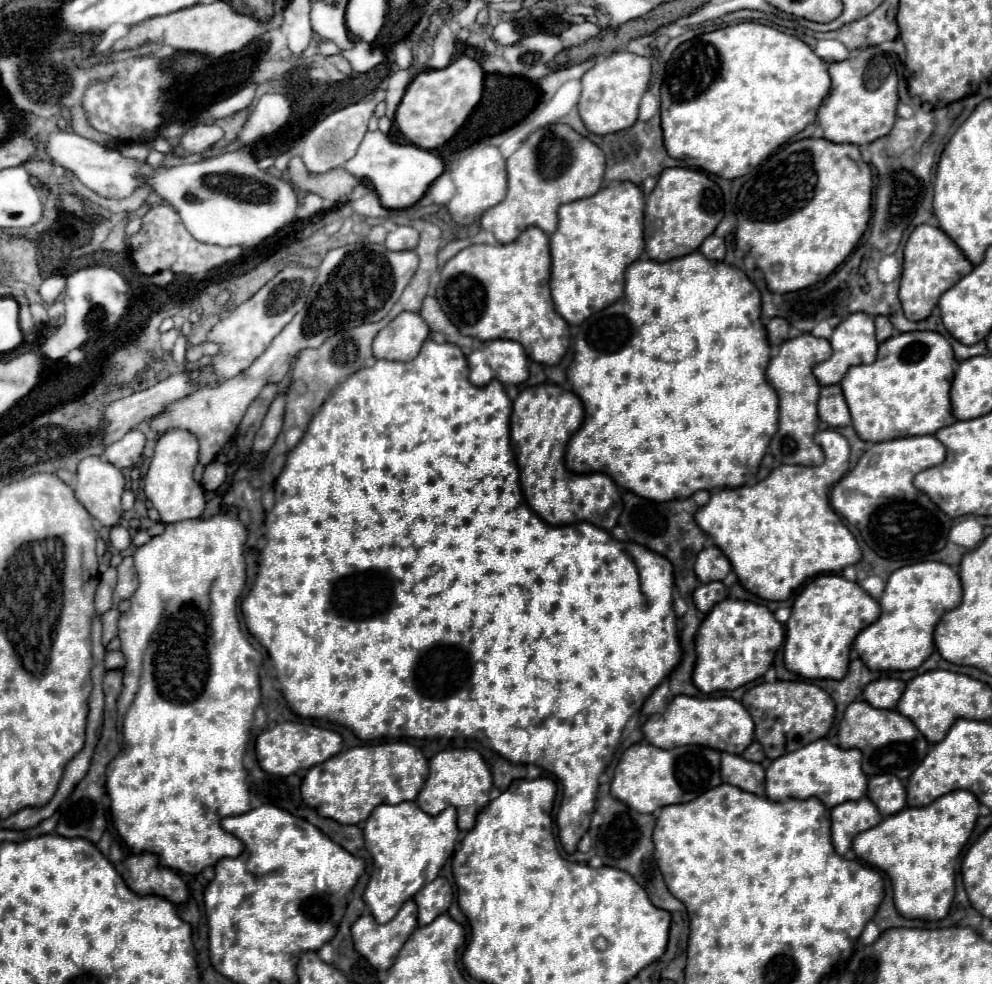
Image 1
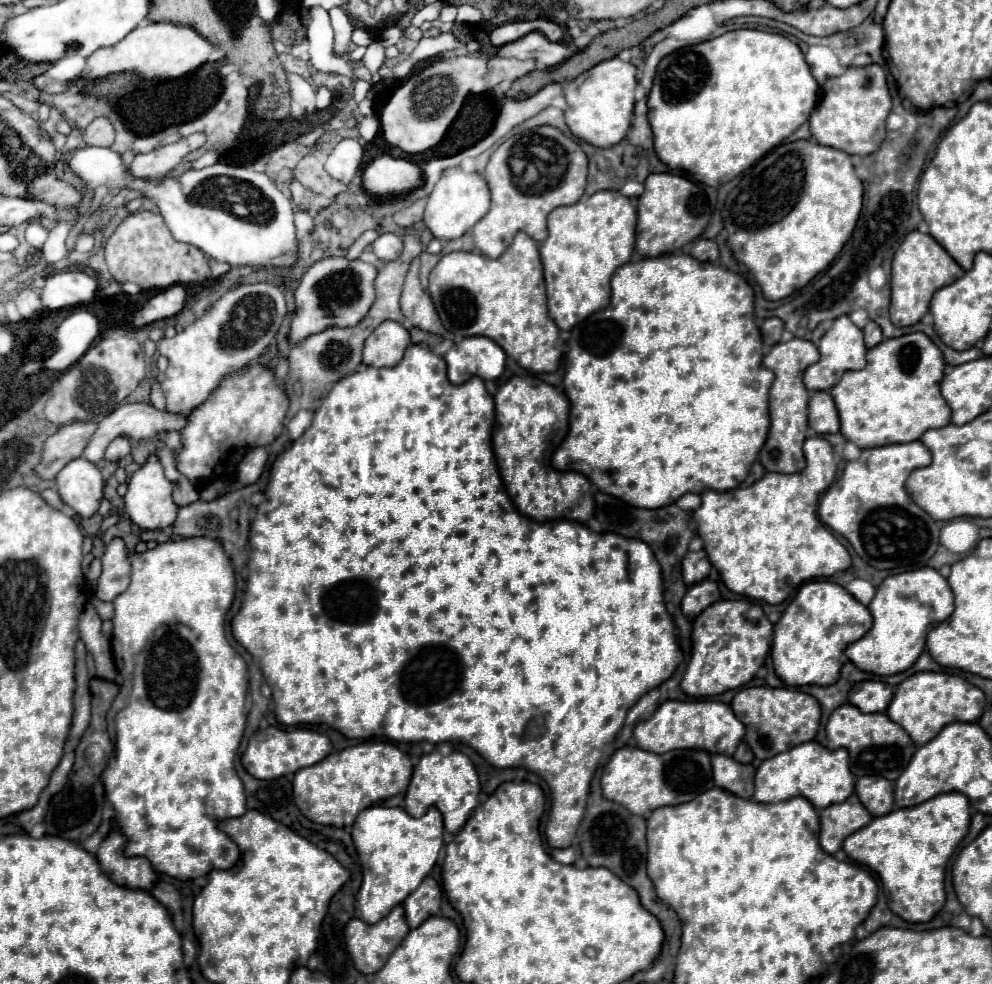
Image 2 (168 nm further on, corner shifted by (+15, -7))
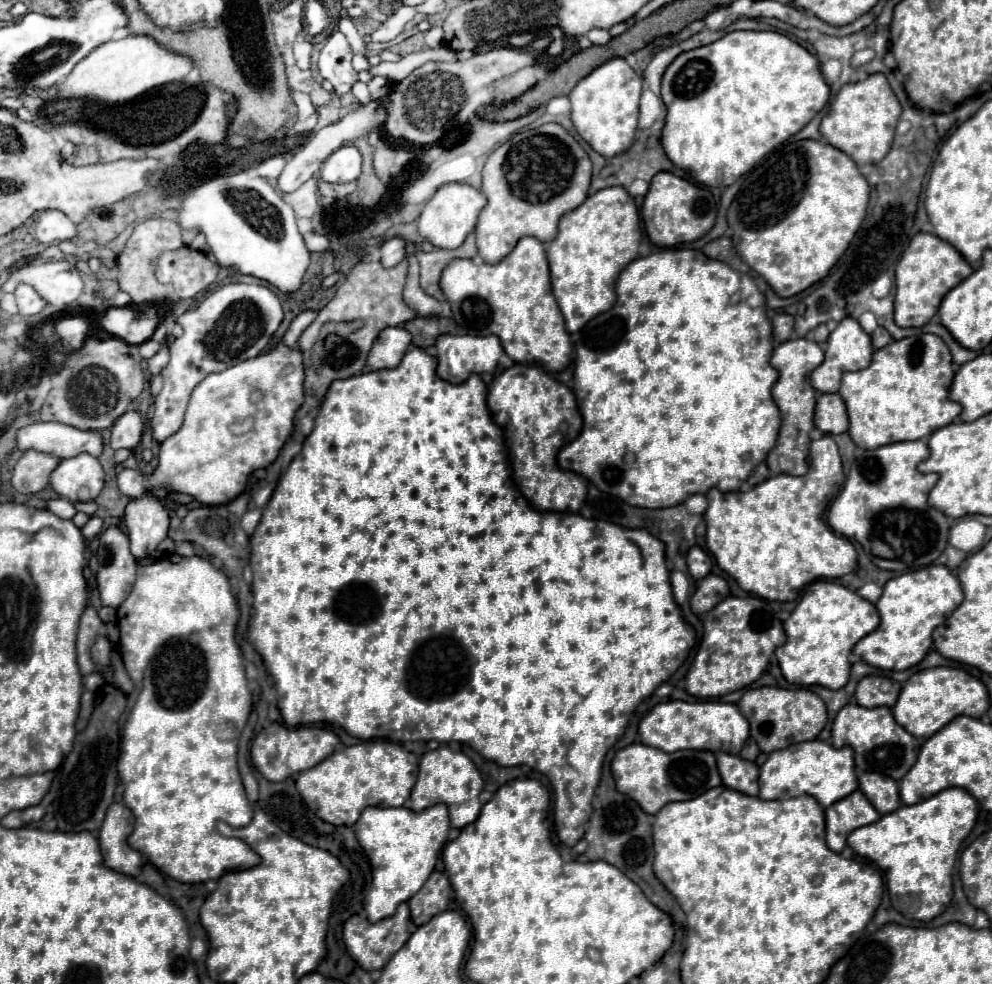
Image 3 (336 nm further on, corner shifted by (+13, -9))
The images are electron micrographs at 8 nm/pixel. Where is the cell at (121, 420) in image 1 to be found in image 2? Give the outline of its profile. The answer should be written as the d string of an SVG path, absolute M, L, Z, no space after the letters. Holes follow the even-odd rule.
M73 422L61 426L53 436L45 440L45 448L37 464L37 476L41 480L53 480L67 462L83 454L83 448L87 446L95 428L95 422Z

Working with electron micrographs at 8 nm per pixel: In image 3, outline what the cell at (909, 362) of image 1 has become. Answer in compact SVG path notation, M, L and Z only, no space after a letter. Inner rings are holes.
M935 334L909 336L875 350L873 362L865 370L847 372L843 374L843 380L841 380L839 396L845 400L845 406L847 406L851 440L863 450L873 450L893 442L923 440L937 428L951 424L961 412L961 406L949 400L949 386L953 382L953 374L955 372L953 372L949 348Z

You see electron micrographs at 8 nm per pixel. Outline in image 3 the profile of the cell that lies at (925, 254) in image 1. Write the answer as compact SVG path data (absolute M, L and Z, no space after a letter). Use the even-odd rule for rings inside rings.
M925 232L915 234L895 268L895 324L901 328L917 328L927 324L931 316L935 316L943 296L959 282L963 282L971 272L973 268L949 242L943 242L941 238Z

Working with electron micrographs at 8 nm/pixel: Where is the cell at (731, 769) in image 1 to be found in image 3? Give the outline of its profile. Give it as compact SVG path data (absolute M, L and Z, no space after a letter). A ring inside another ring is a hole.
M717 752L717 766L721 780L727 788L743 792L747 796L757 796L759 792L759 768L755 762L747 762L739 756Z

